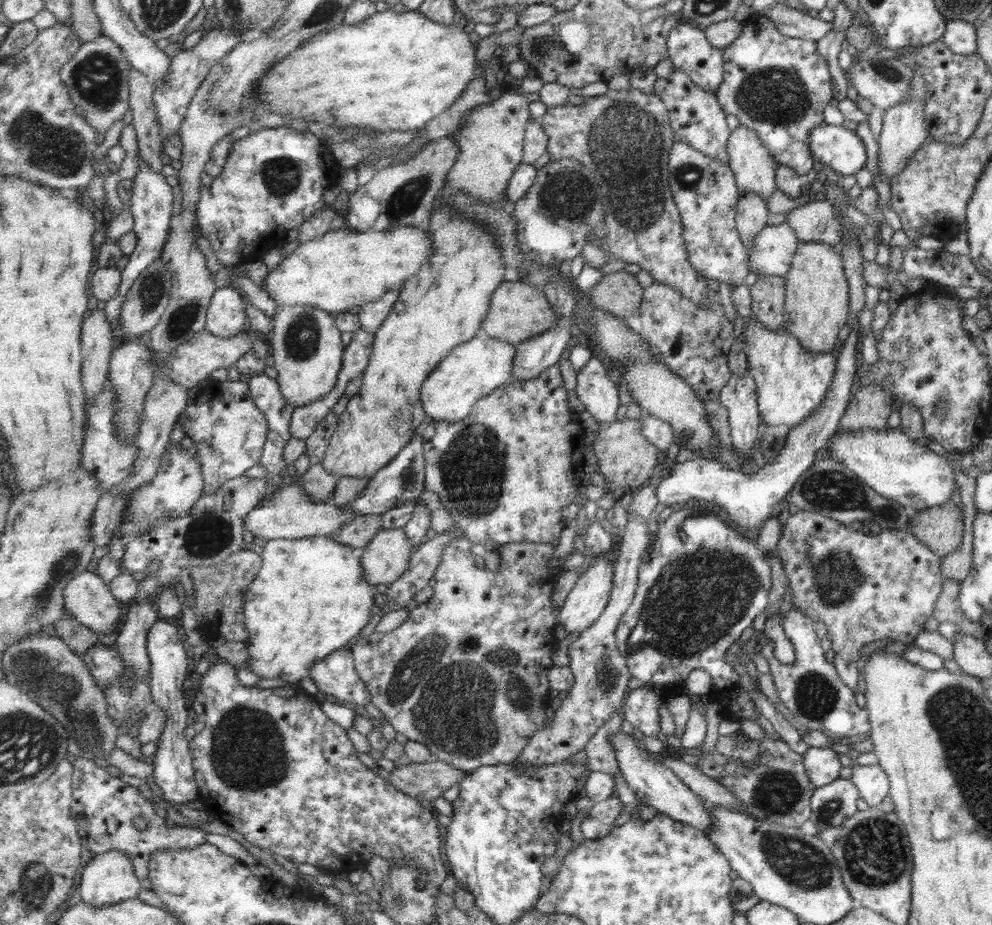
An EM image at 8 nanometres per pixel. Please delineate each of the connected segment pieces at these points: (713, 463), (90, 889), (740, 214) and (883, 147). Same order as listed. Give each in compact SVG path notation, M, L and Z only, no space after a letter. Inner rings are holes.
M840 226L840 232L844 239L834 246L835 252L840 256L846 283L849 288L847 322L851 332L841 342L841 348L835 358L835 374L826 390L822 403L809 416L806 416L799 424L793 426L785 438L785 444L780 449L774 461L770 464L761 464L755 473L744 474L741 471L724 468L718 460L704 457L693 457L690 461L676 463L672 467L670 476L662 479L658 486L660 502L667 504L690 505L694 500L706 500L717 504L727 512L729 520L737 528L757 528L761 523L770 518L769 513L777 505L779 500L788 498L793 483L807 470L811 464L819 458L819 450L827 445L827 442L836 432L839 419L842 417L847 401L850 399L849 388L855 381L858 358L860 357L859 338L864 326L855 321L857 313L863 309L863 288L866 282L862 277L862 262L860 245L855 237L849 233L847 226Z
M113 850L113 852L95 854L93 859L84 867L83 878L80 878L77 899L85 901L95 908L107 908L115 906L118 902L128 901L139 896L143 890L140 878L135 874L134 863L125 852Z
M744 192L743 196L738 198L735 223L741 235L741 241L747 244L747 249L752 247L754 236L766 225L769 214L765 200L760 196Z
M913 72L910 82L911 92L905 102L899 102L895 106L885 109L885 116L882 118L881 129L876 138L878 144L877 168L880 177L889 182L896 174L902 171L905 163L911 158L913 152L927 138L928 132L924 123L923 114L923 88L924 78Z

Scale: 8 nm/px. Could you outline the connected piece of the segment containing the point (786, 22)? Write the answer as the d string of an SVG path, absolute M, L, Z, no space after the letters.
M773 5L765 9L761 15L770 18L778 31L789 38L816 41L834 29L832 28L832 21L825 22L813 13L804 14L795 8L786 9L779 5Z

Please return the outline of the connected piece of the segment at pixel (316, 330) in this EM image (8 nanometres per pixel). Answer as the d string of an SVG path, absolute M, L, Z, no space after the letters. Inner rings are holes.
M311 306L277 307L273 320L274 330L268 341L283 396L296 408L329 394L337 386L346 356L347 346L343 346L338 320L329 312Z

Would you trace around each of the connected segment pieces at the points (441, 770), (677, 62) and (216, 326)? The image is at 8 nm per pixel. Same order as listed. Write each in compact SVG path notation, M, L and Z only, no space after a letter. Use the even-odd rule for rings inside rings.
M435 761L397 765L390 772L392 786L423 802L432 803L454 784L460 785L471 772L463 771L448 762Z
M681 20L670 34L668 49L674 68L689 74L705 91L715 92L724 71L722 51L709 42L705 28Z
M221 285L213 295L206 330L221 338L234 338L248 328L248 298L237 287Z

